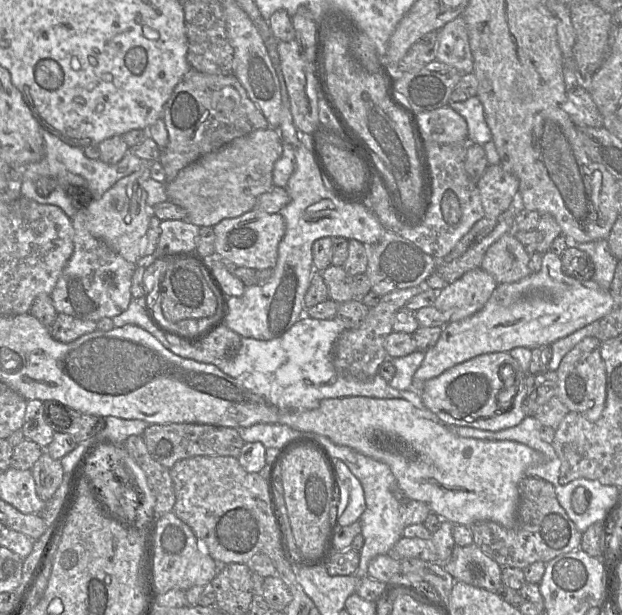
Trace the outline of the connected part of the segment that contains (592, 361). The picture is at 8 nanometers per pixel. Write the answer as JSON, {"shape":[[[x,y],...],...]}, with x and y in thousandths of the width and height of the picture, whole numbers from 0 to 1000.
{"shape":[[[942,548],[916,569],[895,600],[895,646],[913,663],[941,676],[947,685],[961,683],[974,650],[974,605],[963,564],[968,556],[958,548]]]}

